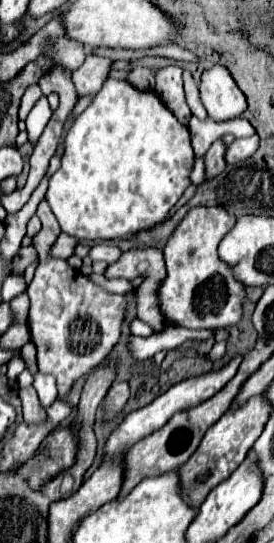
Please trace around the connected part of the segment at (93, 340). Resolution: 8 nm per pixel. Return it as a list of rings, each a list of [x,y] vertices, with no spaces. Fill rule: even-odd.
[[[47,201],[39,203],[37,215],[43,227],[33,237],[33,245],[39,253],[41,263],[27,287],[27,295],[31,301],[29,329],[31,341],[37,347],[39,371],[55,375],[59,395],[67,395],[75,379],[87,375],[117,345],[121,337],[121,325],[127,315],[127,299],[125,295],[105,291],[81,271],[73,269],[65,259],[51,257],[49,251],[55,245],[61,229]]]

